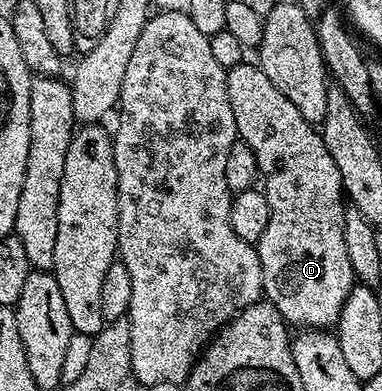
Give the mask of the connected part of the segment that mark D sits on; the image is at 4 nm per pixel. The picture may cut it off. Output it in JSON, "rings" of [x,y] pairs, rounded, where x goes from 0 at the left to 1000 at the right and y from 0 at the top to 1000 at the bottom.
{"rings":[[[641,156],[618,171],[594,174],[594,184],[597,246],[602,248],[602,279],[613,279],[618,340],[644,371],[654,371],[654,381],[665,381],[670,409],[681,425],[681,445],[688,450],[686,486],[694,504],[707,514],[707,575],[696,575],[696,596],[686,596],[678,621],[668,624],[668,637],[681,652],[681,675],[686,678],[691,754],[696,757],[699,772],[720,780],[728,790],[728,801],[738,801],[743,824],[762,831],[767,839],[877,839],[882,821],[890,816],[890,803],[895,801],[895,780],[906,770],[911,752],[921,747],[927,731],[927,706],[921,698],[921,680],[916,678],[916,657],[906,657],[906,614],[895,606],[906,501],[901,494],[901,476],[890,460],[890,445],[885,442],[885,422],[874,412],[874,402],[864,402],[864,391],[853,381],[846,343],[840,343],[819,317],[806,315],[801,299],[791,299],[791,289],[780,289],[780,279],[770,279],[770,266],[759,258],[749,258],[749,248],[738,248],[738,238],[728,238],[728,228],[717,228],[717,207],[707,207],[707,197],[696,197],[696,187],[686,187],[686,176],[678,166],[668,159],[657,161],[657,156]]]}

